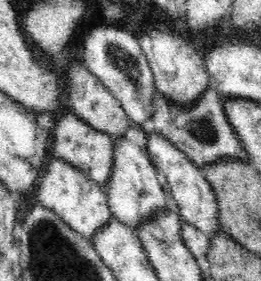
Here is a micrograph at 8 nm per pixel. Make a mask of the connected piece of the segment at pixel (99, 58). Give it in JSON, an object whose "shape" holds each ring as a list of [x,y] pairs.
{"shape":[[[115,27],[93,29],[85,39],[83,64],[121,103],[131,123],[146,134],[154,131],[151,121],[156,111],[154,100],[158,90],[153,81],[151,66],[135,31]]]}

